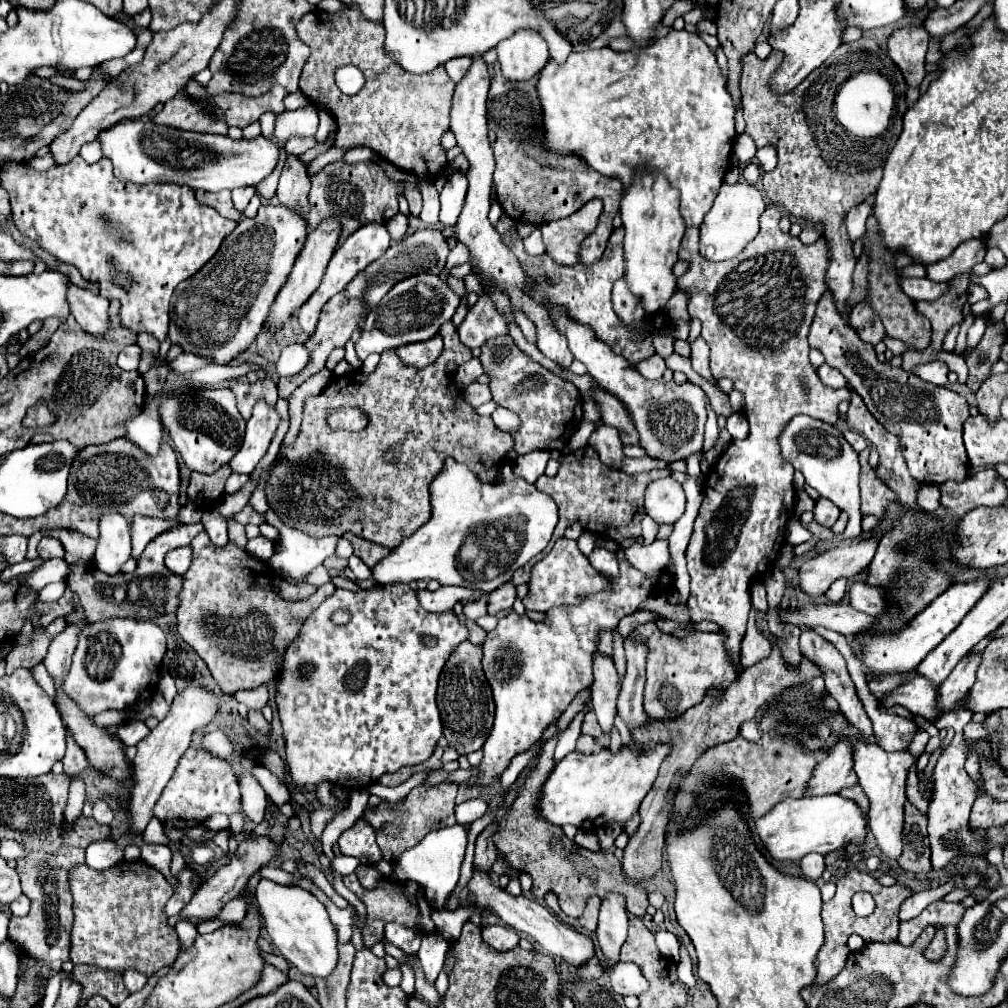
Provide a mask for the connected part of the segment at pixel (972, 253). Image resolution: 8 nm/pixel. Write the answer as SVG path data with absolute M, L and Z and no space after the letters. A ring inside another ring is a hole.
M984 239L964 241L950 257L926 267L926 277L932 281L950 281L958 275L972 275L972 267L984 261Z

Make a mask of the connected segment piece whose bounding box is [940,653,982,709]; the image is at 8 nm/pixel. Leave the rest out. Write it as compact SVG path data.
M968 653L958 667L954 667L954 671L948 675L948 679L940 685L940 707L942 709L950 709L950 705L966 695L966 691L970 691L970 687L976 681L976 671L978 665L982 661L982 653Z

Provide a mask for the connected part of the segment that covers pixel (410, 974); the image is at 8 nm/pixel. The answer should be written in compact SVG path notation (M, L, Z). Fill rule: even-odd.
M400 961L400 971L402 971L402 983L400 987L408 993L414 995L414 967L406 961Z

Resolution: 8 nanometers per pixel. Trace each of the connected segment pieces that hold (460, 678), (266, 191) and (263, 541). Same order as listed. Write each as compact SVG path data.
M464 641L456 647L456 651L450 655L440 675L436 701L448 747L452 747L458 755L468 755L472 751L478 751L492 731L494 713L496 713L492 687L486 681L482 669L482 647L472 645L470 641Z
M284 149L280 151L280 159L278 159L278 165L274 167L274 171L264 179L264 181L260 181L258 185L256 185L256 189L260 191L260 195L264 195L264 197L272 197L274 193L276 193L276 189L278 186L278 177L280 177L280 171L282 171L282 165L284 165L284 159L286 159L286 153L284 153Z
M262 535L249 539L246 550L256 558L268 560L274 554L274 544Z

